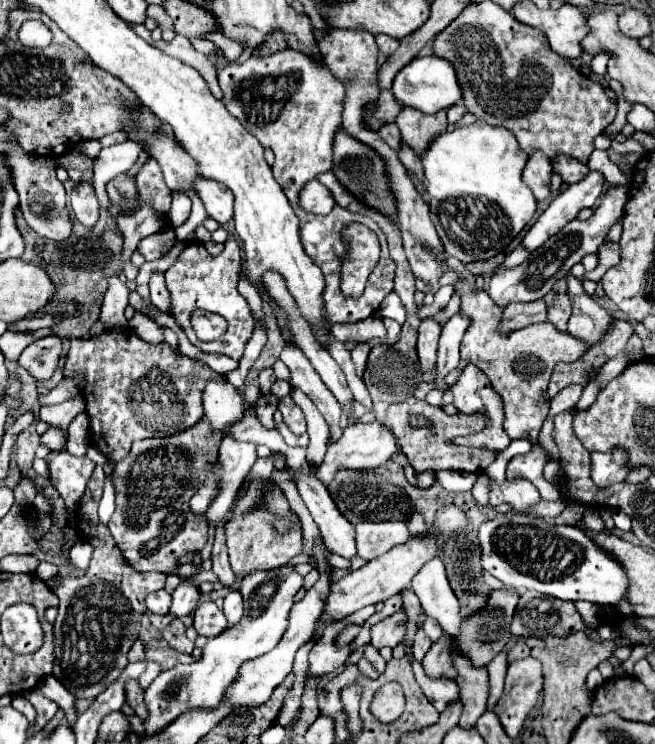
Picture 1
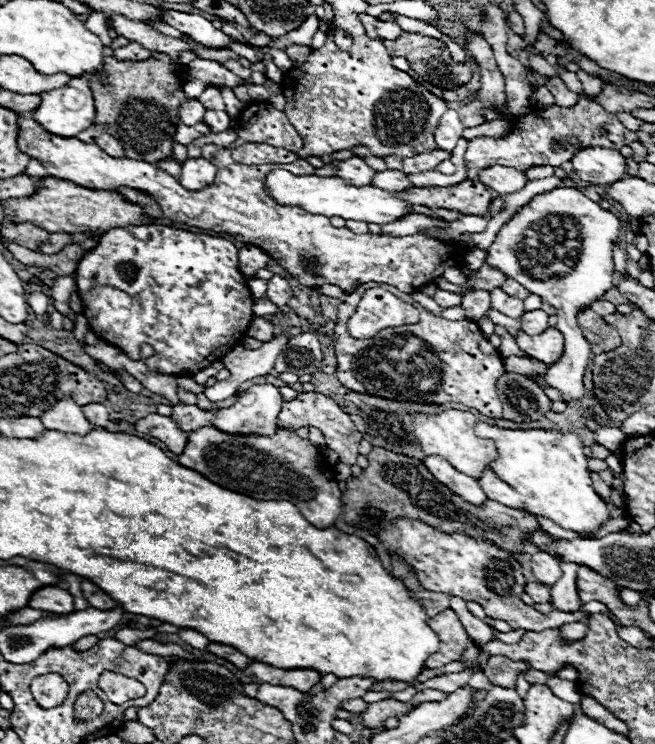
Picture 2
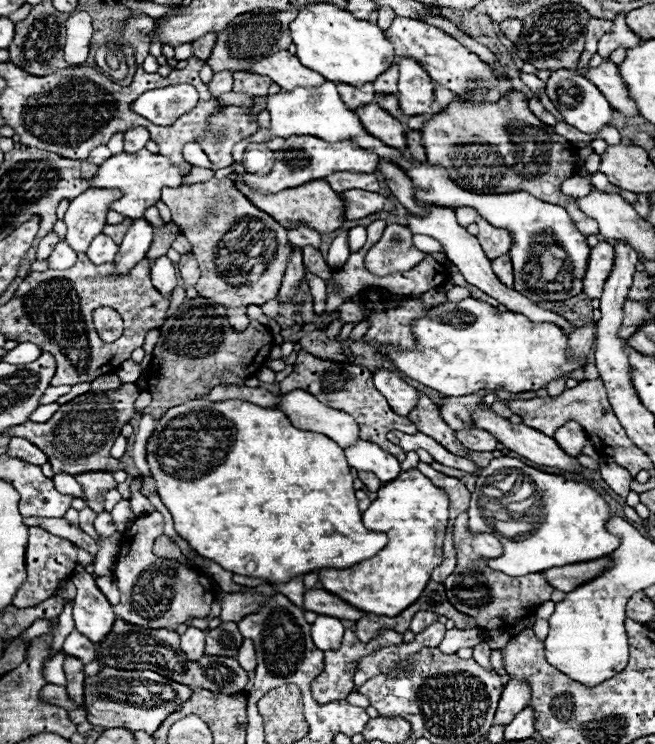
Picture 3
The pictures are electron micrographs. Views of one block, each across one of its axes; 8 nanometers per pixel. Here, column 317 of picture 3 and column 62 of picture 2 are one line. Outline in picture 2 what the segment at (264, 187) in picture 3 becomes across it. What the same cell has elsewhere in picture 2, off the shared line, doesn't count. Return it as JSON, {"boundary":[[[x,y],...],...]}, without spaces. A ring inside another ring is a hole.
{"boundary":[[[252,102],[248,104],[236,126],[238,138],[230,146],[222,148],[216,144],[202,146],[202,156],[216,166],[216,180],[210,188],[202,190],[186,190],[174,176],[158,170],[150,162],[132,160],[132,158],[112,158],[96,144],[86,144],[78,138],[62,138],[46,132],[32,118],[20,116],[20,132],[18,132],[18,148],[32,158],[38,158],[42,166],[46,166],[48,176],[74,182],[82,188],[92,190],[116,190],[120,186],[128,186],[134,190],[146,190],[160,206],[166,218],[184,222],[188,226],[208,228],[216,232],[226,232],[240,242],[250,242],[266,250],[282,268],[286,268],[292,276],[296,276],[302,284],[314,288],[320,284],[334,284],[342,288],[346,294],[354,290],[356,284],[366,282],[384,282],[396,286],[400,292],[412,294],[418,286],[434,282],[444,274],[448,266],[462,268],[468,248],[462,244],[448,244],[426,234],[412,234],[402,238],[380,236],[380,234],[354,234],[348,228],[334,228],[326,216],[310,214],[298,206],[280,206],[272,200],[264,190],[264,180],[270,170],[290,170],[292,174],[314,174],[314,166],[310,166],[304,158],[298,158],[290,164],[246,166],[230,158],[230,152],[236,146],[248,142],[260,142],[270,146],[282,146],[290,152],[298,152],[302,148],[302,138],[288,122],[286,114],[276,110],[268,102]]]}

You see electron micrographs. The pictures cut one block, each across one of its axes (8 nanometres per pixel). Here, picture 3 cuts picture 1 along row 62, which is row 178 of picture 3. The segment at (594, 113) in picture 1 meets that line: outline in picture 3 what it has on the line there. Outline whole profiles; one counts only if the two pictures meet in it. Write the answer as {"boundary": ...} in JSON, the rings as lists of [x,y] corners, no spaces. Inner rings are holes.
{"boundary":[[[510,92],[510,96],[502,96],[496,104],[478,104],[478,106],[470,106],[466,102],[460,102],[460,98],[454,98],[452,104],[440,112],[434,114],[422,128],[422,144],[426,148],[428,154],[428,162],[432,164],[440,164],[448,170],[450,178],[462,186],[468,192],[474,194],[506,194],[506,192],[530,192],[532,196],[550,202],[550,204],[558,204],[564,206],[570,214],[570,218],[576,222],[578,230],[584,236],[592,236],[598,234],[598,222],[588,218],[576,204],[574,198],[562,194],[560,186],[566,178],[572,178],[576,174],[576,154],[574,154],[574,146],[570,142],[566,142],[562,136],[558,136],[554,132],[552,126],[544,126],[544,122],[540,122],[530,110],[528,110],[528,98],[522,92]]]}

